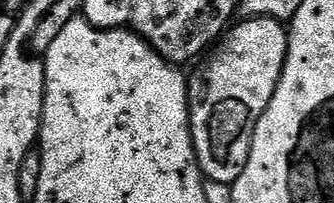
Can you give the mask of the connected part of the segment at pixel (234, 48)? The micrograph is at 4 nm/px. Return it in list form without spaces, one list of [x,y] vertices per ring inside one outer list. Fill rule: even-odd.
[[[248,17],[241,25],[233,24],[225,32],[222,40],[215,46],[215,53],[216,57],[209,56],[209,61],[196,74],[191,74],[188,82],[188,114],[196,158],[205,178],[232,186],[238,175],[246,171],[256,124],[268,110],[288,58],[288,30],[285,22],[278,21],[275,17]]]

